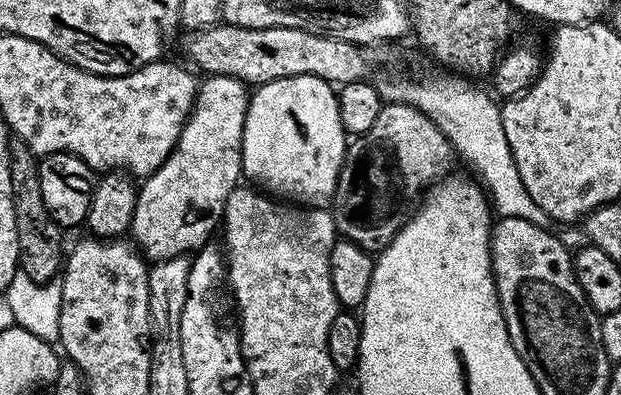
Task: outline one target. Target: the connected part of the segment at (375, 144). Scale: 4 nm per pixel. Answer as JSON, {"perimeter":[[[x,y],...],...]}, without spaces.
{"perimeter":[[[384,103],[381,114],[377,114],[373,121],[373,126],[369,126],[365,134],[354,137],[347,145],[347,153],[337,178],[335,196],[329,205],[330,214],[335,219],[336,233],[369,253],[384,252],[389,242],[393,242],[393,238],[407,223],[416,201],[432,184],[452,171],[451,156],[453,160],[451,141],[445,138],[445,134],[441,134],[441,130],[430,118],[421,114],[421,110],[408,104]]]}

